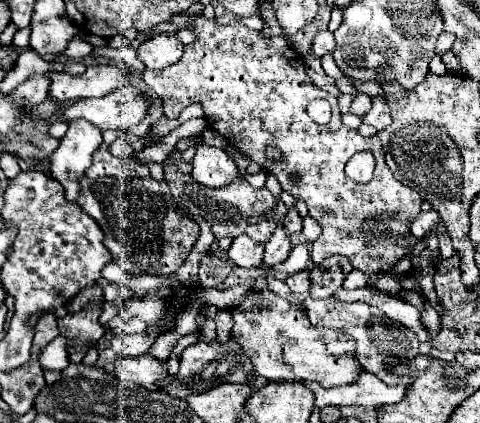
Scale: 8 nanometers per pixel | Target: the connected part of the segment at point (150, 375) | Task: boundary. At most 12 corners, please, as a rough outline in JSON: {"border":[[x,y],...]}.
{"border":[[151,354],[119,358],[115,374],[153,388],[169,376],[167,364]]}

